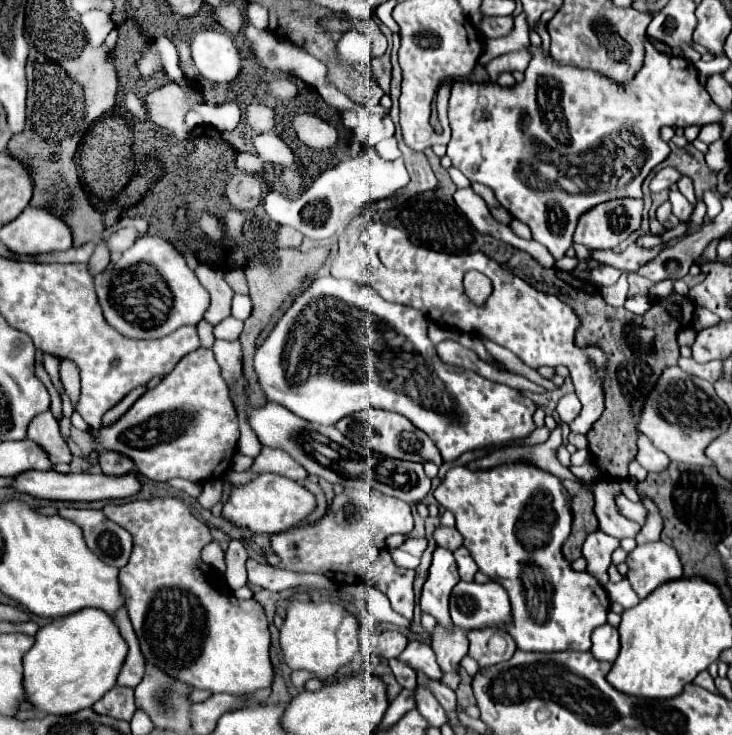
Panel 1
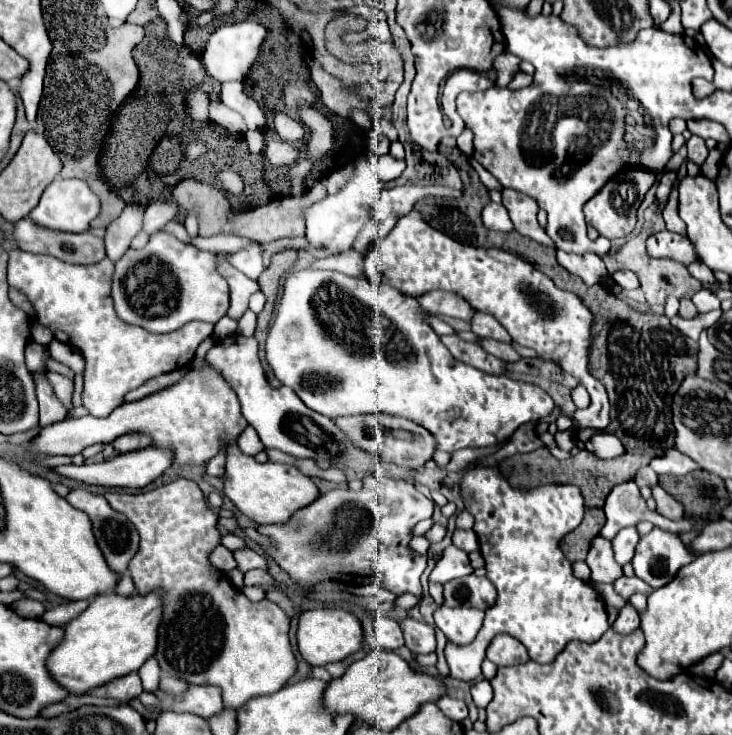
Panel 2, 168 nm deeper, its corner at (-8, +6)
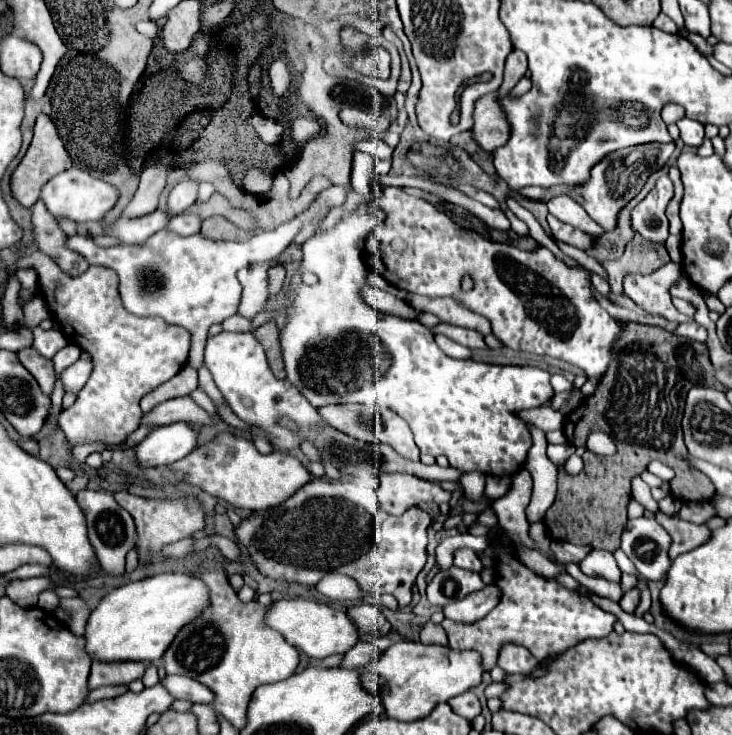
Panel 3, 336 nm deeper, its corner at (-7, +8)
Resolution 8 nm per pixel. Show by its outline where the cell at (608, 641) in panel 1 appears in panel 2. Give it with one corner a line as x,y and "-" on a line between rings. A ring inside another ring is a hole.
631,604
623,606
623,608
619,610
619,616
617,616
613,628
615,628
619,634
631,634
633,630
639,628
639,612
637,612

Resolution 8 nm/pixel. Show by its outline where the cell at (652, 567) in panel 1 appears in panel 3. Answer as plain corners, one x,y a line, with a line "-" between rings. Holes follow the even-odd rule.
654,516
628,520
620,548
634,562
638,574
646,580
664,580
672,560
668,556
672,538

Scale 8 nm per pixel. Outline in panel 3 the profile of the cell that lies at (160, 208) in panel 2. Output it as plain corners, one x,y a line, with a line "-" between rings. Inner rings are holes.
194,180
176,184
172,188
172,192
168,194
164,214
166,216
176,216
176,214
182,214
184,210
188,210
196,200
196,188
198,188
198,182
194,182

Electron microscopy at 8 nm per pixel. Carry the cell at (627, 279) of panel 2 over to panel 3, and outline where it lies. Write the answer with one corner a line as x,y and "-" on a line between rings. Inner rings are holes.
670,262
650,276
626,274
622,284
624,292
646,312
660,314
676,323
684,322
688,317
680,314
670,300
670,286
678,280
678,270
678,264

